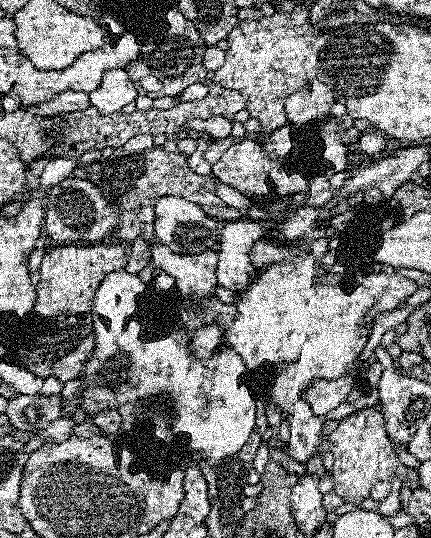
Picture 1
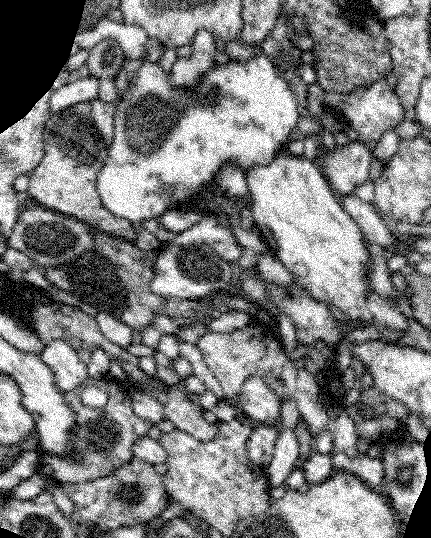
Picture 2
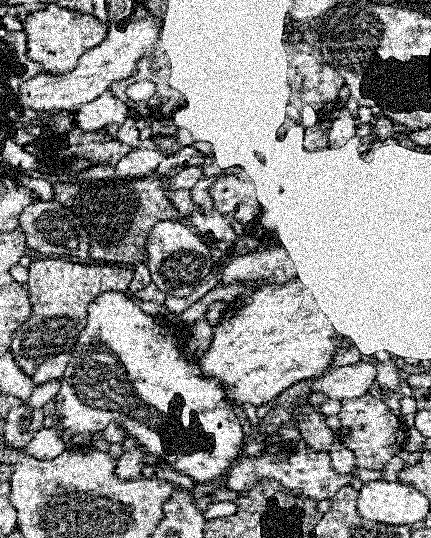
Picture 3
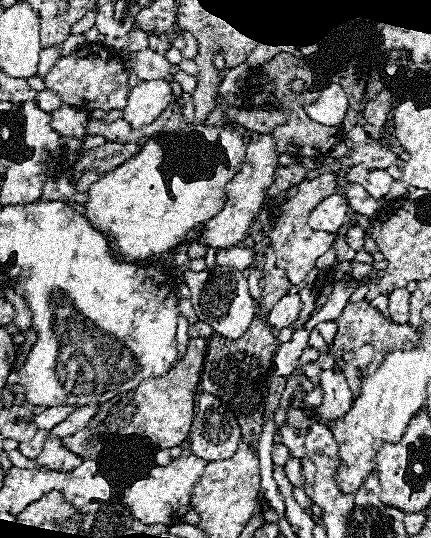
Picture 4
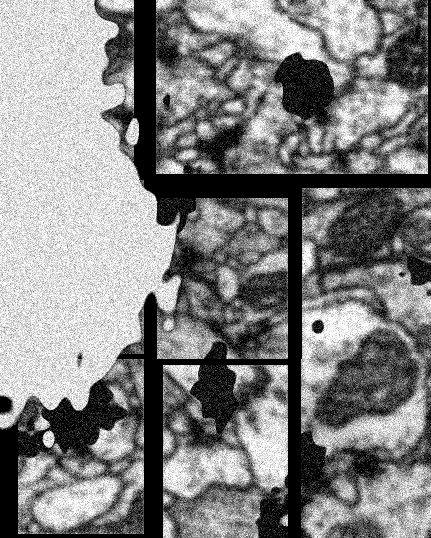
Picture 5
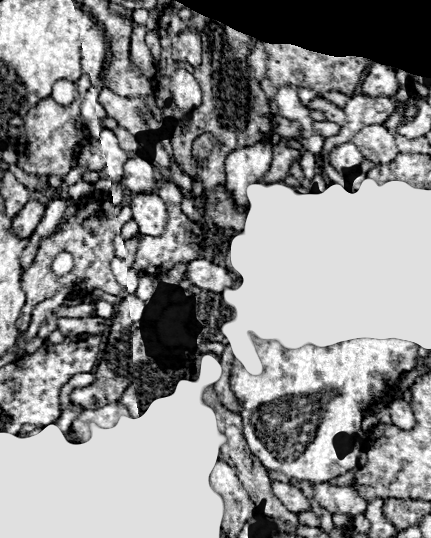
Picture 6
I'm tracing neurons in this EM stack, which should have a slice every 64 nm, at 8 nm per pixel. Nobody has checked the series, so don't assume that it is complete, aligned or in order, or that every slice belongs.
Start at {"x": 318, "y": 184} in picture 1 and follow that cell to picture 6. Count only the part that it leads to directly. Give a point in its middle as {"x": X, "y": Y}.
{"x": 127, "y": 142}

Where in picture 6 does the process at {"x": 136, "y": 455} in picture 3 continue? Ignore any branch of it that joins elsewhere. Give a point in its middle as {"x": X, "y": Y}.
{"x": 401, "y": 412}

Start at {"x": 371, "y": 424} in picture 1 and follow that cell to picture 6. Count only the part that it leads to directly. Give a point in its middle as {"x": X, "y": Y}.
{"x": 412, "y": 173}

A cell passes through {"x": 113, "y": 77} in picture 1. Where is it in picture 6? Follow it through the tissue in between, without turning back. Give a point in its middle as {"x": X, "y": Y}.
{"x": 84, "y": 310}

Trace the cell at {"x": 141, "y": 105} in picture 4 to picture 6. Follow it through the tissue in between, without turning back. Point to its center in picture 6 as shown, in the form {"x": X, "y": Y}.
{"x": 345, "y": 157}

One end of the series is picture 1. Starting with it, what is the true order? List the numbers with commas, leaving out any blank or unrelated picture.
1, 2, 3, 4, 5, 6

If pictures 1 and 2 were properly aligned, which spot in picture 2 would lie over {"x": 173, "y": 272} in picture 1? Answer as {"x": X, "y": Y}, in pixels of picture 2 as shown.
{"x": 189, "y": 231}

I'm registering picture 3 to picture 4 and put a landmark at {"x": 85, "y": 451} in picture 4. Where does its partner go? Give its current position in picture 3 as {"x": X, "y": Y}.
{"x": 18, "y": 351}

